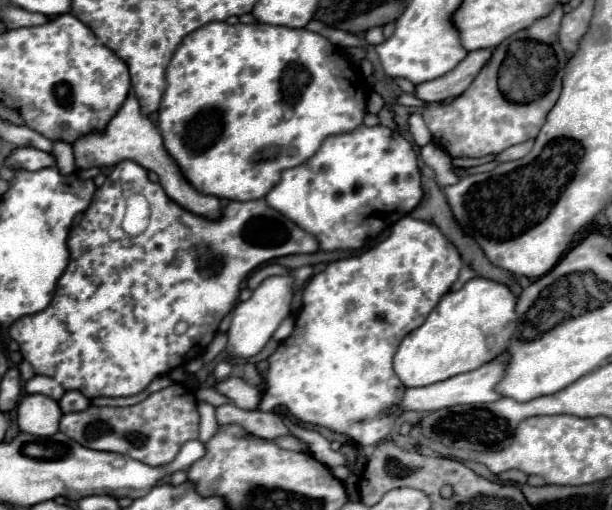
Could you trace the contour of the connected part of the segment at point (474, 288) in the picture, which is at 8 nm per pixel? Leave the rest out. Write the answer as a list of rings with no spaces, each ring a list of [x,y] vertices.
[[[473,277],[467,281],[459,291],[449,291],[443,295],[443,299],[437,303],[437,307],[429,313],[425,323],[411,333],[403,337],[399,343],[399,349],[393,357],[393,371],[401,379],[405,387],[425,387],[439,381],[445,381],[449,377],[455,377],[459,373],[473,371],[475,367],[481,367],[499,355],[503,351],[503,343],[507,343],[507,335],[515,331],[515,295],[507,291],[501,283]]]

